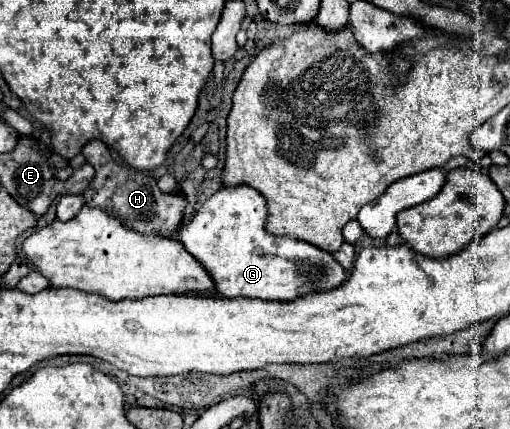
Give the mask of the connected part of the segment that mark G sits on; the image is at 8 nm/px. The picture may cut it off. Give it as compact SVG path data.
M234 185L222 187L216 191L194 215L194 219L178 233L178 239L184 243L186 251L198 259L204 269L212 275L214 289L222 297L258 297L270 301L294 301L296 297L314 293L314 291L330 291L340 287L348 273L346 269L334 259L332 253L322 251L320 247L290 239L290 237L274 237L266 231L268 211L266 199L250 185Z

